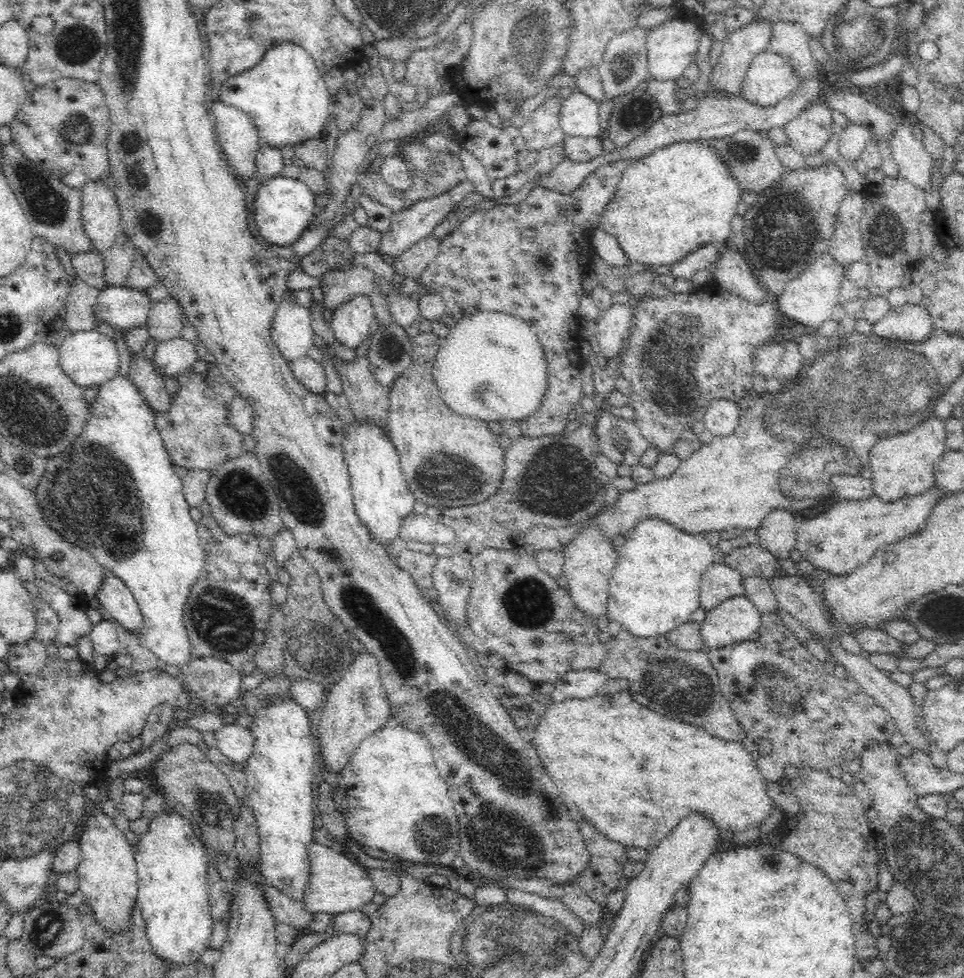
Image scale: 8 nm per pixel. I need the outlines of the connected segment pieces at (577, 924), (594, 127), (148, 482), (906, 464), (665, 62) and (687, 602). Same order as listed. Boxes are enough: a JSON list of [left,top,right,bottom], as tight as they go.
[[506,890,585,939],[559,91,599,137],[32,373,205,666],[869,414,948,502],[646,17,704,81],[607,518,714,638]]

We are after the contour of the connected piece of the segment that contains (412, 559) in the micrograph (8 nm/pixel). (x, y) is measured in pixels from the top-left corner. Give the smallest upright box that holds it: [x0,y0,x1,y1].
[394,548,437,589]

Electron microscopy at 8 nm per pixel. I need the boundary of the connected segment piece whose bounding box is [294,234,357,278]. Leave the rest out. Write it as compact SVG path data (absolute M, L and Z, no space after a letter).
M329 234L310 254L297 258L294 262L296 268L308 276L320 278L324 273L336 268L351 269L354 265L352 259L356 256L348 239Z

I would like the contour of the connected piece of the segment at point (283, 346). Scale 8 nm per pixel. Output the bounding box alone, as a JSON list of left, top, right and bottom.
[270,297,312,362]

